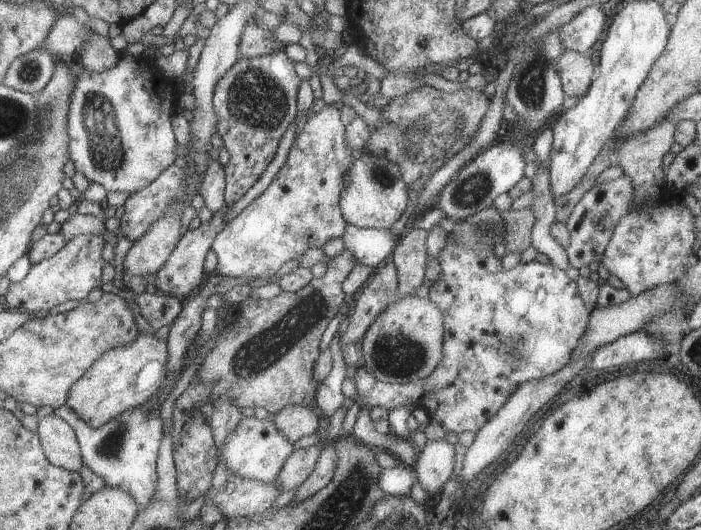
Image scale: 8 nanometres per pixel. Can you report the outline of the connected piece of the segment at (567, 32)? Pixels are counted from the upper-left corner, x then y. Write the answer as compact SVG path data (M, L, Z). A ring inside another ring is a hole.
M596 6L579 12L560 27L562 46L574 52L589 52L604 30L606 16Z

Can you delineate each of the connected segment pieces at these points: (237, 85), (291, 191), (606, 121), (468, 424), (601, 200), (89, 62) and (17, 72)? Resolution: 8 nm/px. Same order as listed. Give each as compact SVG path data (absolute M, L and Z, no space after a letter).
M282 50L270 56L259 56L248 60L240 58L228 74L222 76L217 84L214 95L214 105L218 116L218 134L224 142L224 148L230 153L230 161L224 167L226 186L224 198L227 206L237 203L262 176L262 172L274 160L278 145L290 124L296 120L296 92L300 90L300 78L294 72L294 63Z
M333 104L326 105L314 116L308 117L302 132L296 135L294 146L284 168L278 172L272 184L255 198L229 224L213 243L212 250L218 260L217 273L221 276L239 277L242 281L275 276L283 264L298 259L306 250L321 249L326 242L341 238L348 226L341 213L341 192L344 179L356 160L357 152L352 152L346 142L345 126L340 119L340 109Z
M632 2L614 16L600 48L598 78L594 84L590 84L590 90L584 98L572 101L555 119L554 142L548 167L554 200L578 186L604 144L616 136L633 106L637 92L649 78L654 62L666 50L673 30L666 19L667 14L658 2Z
M452 233L448 234L442 250L444 252L437 258L442 268L440 278L428 284L429 299L440 306L445 320L444 358L440 366L425 379L403 385L380 381L360 366L354 384L358 392L356 401L361 408L382 406L390 410L412 404L423 408L429 420L442 424L448 433L459 435L462 432L478 432L498 414L521 384L546 378L564 368L573 356L572 350L588 330L590 312L578 294L576 282L568 278L564 269L558 270L550 263L519 262L514 268L504 270L493 250L468 248L456 242Z
M626 175L616 180L598 182L592 190L588 190L582 196L582 200L576 204L576 208L572 210L572 214L565 222L570 232L570 246L565 246L570 266L580 270L582 267L589 267L593 262L601 262L612 238L614 227L624 214L628 214L634 198L635 190L631 178Z
M95 34L84 46L82 64L90 72L104 72L116 66L120 55L112 48L110 39Z
M45 48L22 55L9 67L3 85L35 95L50 82L56 68L56 58Z

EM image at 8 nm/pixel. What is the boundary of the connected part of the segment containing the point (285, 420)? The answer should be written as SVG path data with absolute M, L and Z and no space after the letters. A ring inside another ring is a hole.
M288 405L276 413L274 424L285 434L290 442L296 442L303 436L318 433L321 414L313 407Z

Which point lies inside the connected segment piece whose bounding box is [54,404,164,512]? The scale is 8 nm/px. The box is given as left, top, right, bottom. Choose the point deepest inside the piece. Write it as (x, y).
(124, 451)

